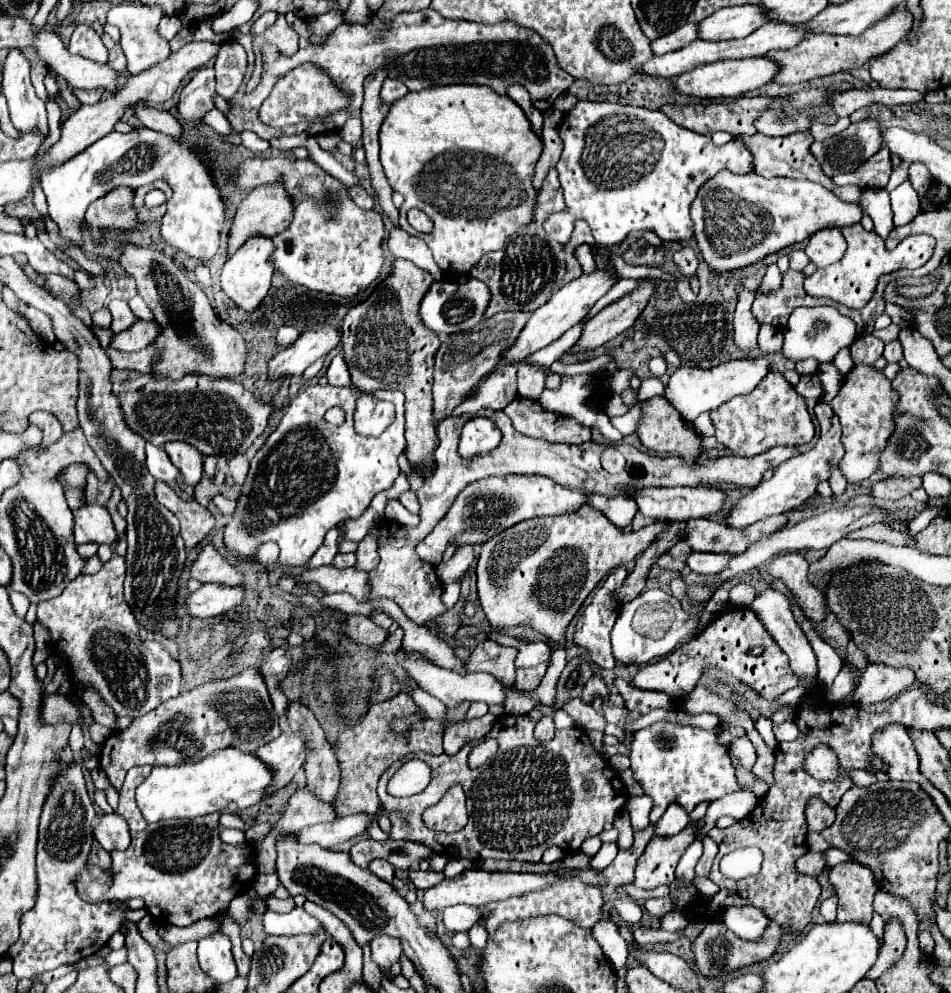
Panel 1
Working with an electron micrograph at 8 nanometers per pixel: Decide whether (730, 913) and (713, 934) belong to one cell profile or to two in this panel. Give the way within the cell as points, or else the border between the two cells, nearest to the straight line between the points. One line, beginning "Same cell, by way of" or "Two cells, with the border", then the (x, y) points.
Two cells, with the border (721, 922), (725, 923), (725, 926), (740, 937), (740, 939), (755, 941), (762, 938), (762, 933), (766, 930), (766, 925), (770, 924), (770, 921)

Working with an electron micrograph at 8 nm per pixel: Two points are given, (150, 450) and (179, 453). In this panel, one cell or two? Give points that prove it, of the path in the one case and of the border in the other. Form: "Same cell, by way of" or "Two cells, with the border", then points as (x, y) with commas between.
Two cells, with the border (163, 447), (165, 449), (165, 452), (167, 452), (167, 454), (169, 455), (169, 458), (171, 459), (173, 466), (178, 468), (180, 476)

